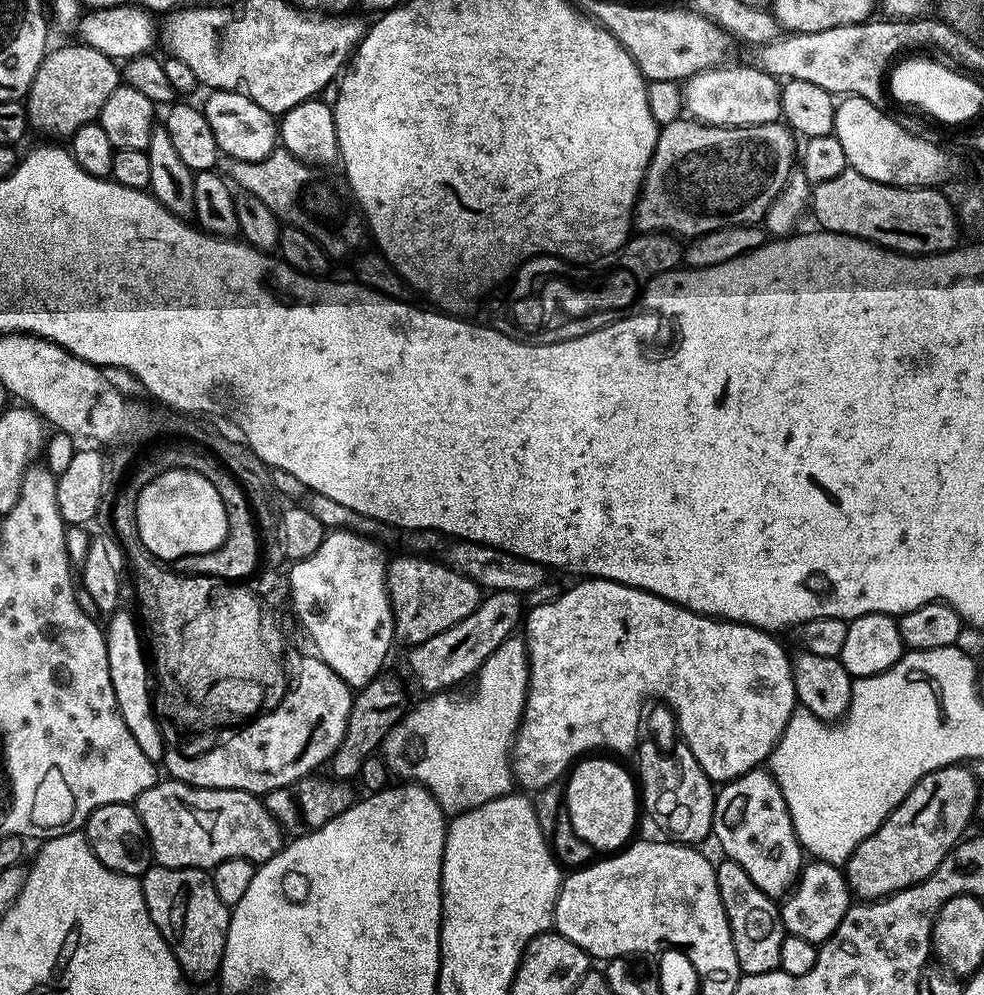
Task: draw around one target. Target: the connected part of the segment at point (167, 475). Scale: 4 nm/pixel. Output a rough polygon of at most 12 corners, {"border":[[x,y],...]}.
{"border":[[192,469],[157,471],[137,530],[160,562],[226,542],[218,491]]}

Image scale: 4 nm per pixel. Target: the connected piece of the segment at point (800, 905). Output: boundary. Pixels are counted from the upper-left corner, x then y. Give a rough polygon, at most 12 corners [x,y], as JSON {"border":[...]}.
{"border":[[837,865],[800,869],[779,910],[787,935],[819,946],[854,897]]}

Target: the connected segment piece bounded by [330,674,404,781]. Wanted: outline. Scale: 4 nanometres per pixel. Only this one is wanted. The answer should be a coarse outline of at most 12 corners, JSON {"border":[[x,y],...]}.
{"border":[[375,676],[353,695],[335,779],[361,775],[397,719],[403,686]]}

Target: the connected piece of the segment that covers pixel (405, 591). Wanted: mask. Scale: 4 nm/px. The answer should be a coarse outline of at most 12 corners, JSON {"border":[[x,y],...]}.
{"border":[[388,561],[396,640],[415,646],[474,614],[475,580]]}

